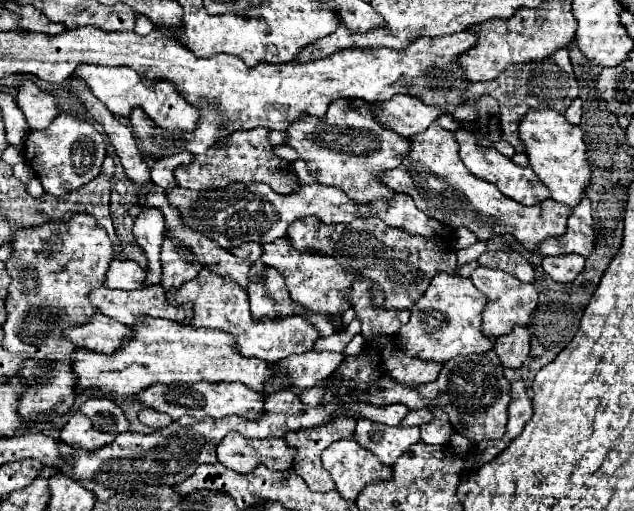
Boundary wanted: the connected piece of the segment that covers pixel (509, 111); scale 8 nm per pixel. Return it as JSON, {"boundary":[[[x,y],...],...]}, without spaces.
{"boundary":[[[558,49],[558,51],[554,51],[554,55],[550,55],[546,59],[538,59],[534,63],[520,63],[514,67],[508,67],[506,71],[502,71],[502,75],[498,75],[498,79],[484,81],[484,83],[470,83],[468,89],[464,91],[462,103],[454,111],[454,119],[474,123],[476,111],[466,101],[480,99],[482,95],[490,95],[498,101],[504,139],[514,147],[516,153],[526,153],[526,149],[522,147],[522,141],[518,139],[518,123],[522,121],[522,115],[526,111],[540,111],[540,109],[554,109],[558,113],[564,113],[568,109],[568,105],[578,97],[578,81],[574,77],[574,71],[570,65],[568,49]]]}

